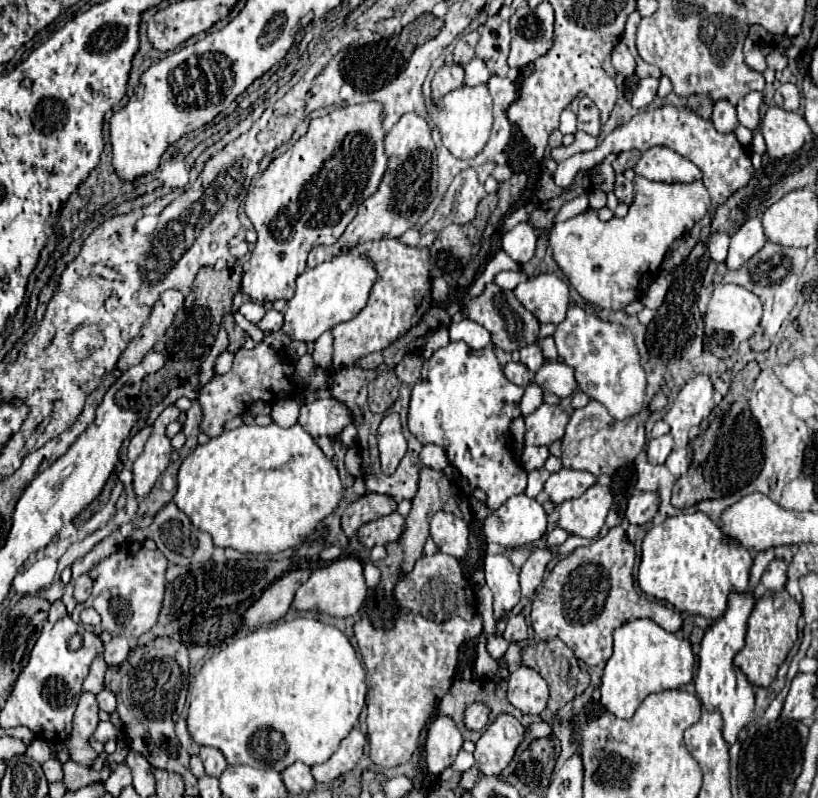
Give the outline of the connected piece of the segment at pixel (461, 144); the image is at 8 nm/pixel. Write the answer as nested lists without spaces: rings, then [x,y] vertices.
[[[462,85],[446,93],[436,103],[436,107],[438,107],[438,113],[434,121],[440,129],[442,143],[450,149],[452,155],[460,159],[470,159],[484,149],[492,129],[492,95],[488,91],[488,85],[476,85],[476,87]]]

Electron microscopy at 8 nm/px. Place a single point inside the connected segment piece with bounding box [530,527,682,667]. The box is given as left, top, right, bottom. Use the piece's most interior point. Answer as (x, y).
(589, 593)

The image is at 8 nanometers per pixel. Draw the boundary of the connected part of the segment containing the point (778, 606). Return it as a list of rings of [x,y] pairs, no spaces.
[[[766,591],[758,599],[758,605],[754,607],[754,613],[750,615],[750,621],[748,621],[746,645],[734,657],[734,665],[740,667],[748,675],[750,683],[760,685],[760,687],[768,687],[774,681],[780,665],[784,663],[786,655],[790,653],[792,645],[798,639],[800,615],[802,615],[800,603],[792,595],[788,595],[786,591]]]

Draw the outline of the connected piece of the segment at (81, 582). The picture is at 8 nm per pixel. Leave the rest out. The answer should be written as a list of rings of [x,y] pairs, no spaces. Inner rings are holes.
[[[80,575],[74,581],[74,599],[76,599],[76,603],[84,603],[88,595],[90,595],[90,577],[88,575]]]

